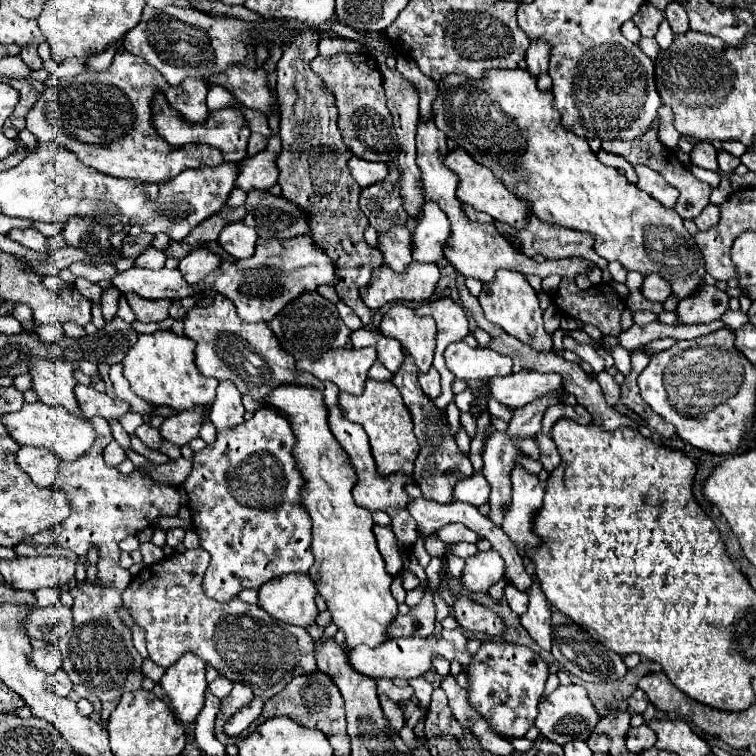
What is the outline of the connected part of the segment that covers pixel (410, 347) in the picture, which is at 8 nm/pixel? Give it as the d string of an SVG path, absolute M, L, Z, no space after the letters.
M393 304L381 320L379 330L385 336L397 338L403 348L415 358L417 368L425 374L433 364L435 354L435 320L419 318L409 306Z

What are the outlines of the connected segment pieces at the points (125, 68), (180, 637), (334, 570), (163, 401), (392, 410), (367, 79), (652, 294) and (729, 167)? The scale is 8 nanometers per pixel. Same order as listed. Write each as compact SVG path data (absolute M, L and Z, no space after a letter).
M123 46L117 48L117 54L113 58L113 64L105 72L81 72L75 78L59 80L57 86L47 88L37 104L27 114L27 130L37 138L39 144L61 144L63 148L77 154L77 158L85 164L95 168L101 174L125 178L125 180L137 180L141 184L157 184L175 178L187 168L201 168L201 166L219 166L223 164L223 154L207 144L183 144L183 146L171 146L167 144L153 126L153 98L155 92L161 90L167 98L167 104L175 108L187 122L191 124L203 124L209 116L209 108L205 104L205 96L209 90L209 84L205 80L187 78L179 86L169 86L155 68L151 68L143 58L133 56Z
M195 548L145 567L123 592L123 606L145 628L149 658L155 664L169 668L183 654L193 652L231 682L247 684L255 692L255 700L225 724L225 734L237 736L257 720L263 702L275 696L293 676L317 672L313 658L315 642L305 628L275 620L259 606L239 598L227 604L207 598L201 588L207 562L207 552Z
M281 384L271 390L267 398L257 401L249 395L242 396L247 412L261 408L275 408L287 416L295 434L295 464L305 480L301 488L301 506L309 512L313 522L313 554L315 564L309 568L317 580L317 590L325 598L333 616L333 624L345 632L347 646L377 646L387 640L387 626L397 616L397 602L389 592L391 576L385 572L383 556L377 550L373 536L371 512L357 506L351 492L357 484L357 470L349 456L335 440L327 424L327 404L323 394L309 386Z
M171 330L153 334L139 334L135 346L123 358L123 376L129 380L131 390L157 406L169 406L177 412L191 410L195 404L213 404L217 380L203 376L195 366L195 342L187 336L177 336Z
M367 380L365 392L361 396L351 396L351 394L341 394L339 404L343 414L351 420L363 426L363 430L369 436L373 458L377 462L379 474L389 476L395 472L413 472L415 458L419 454L419 442L413 434L413 420L411 412L403 404L403 398L399 396L399 390L395 388L393 382L377 382L377 380Z
M369 52L359 54L339 54L331 58L317 56L311 62L311 70L323 78L327 88L335 94L339 106L339 130L345 146L363 160L391 162L399 152L399 142L395 140L395 128L391 114L385 106L385 94L381 86L381 72L375 58Z
M651 274L645 278L643 282L643 296L647 300L655 300L655 302L665 302L671 294L671 284L667 284L667 280L663 280L659 274Z
M723 150L719 152L719 168L721 168L721 170L733 172L737 166L739 166L739 158L735 158L735 156L731 156L731 154L723 152Z

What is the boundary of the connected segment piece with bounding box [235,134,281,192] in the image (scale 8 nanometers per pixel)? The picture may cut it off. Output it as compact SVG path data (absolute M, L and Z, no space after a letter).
M271 136L267 150L241 160L239 164L239 174L235 180L235 186L249 192L249 190L269 190L277 178L279 178L279 168L275 164L277 156L281 152L281 140L279 136Z

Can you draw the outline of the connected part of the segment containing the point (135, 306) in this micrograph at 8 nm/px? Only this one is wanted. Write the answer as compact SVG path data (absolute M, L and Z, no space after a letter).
M127 292L123 296L125 296L127 304L131 306L131 310L135 312L139 322L161 322L161 320L169 318L167 310L171 306L171 300L147 300L133 292Z

